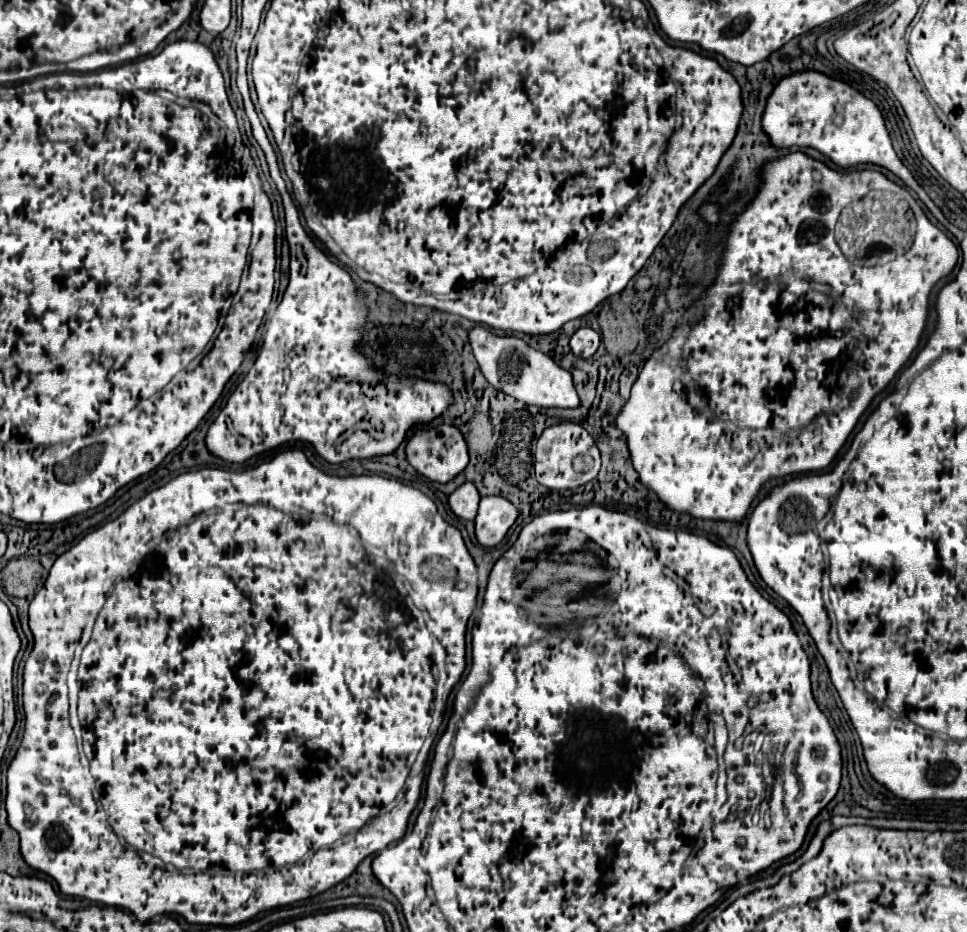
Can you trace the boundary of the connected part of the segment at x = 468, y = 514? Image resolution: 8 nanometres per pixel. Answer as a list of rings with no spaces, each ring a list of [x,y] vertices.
[[[466,481],[464,485],[460,485],[450,497],[448,497],[450,509],[462,517],[462,519],[476,519],[478,513],[478,503],[480,503],[480,493],[478,489]]]

